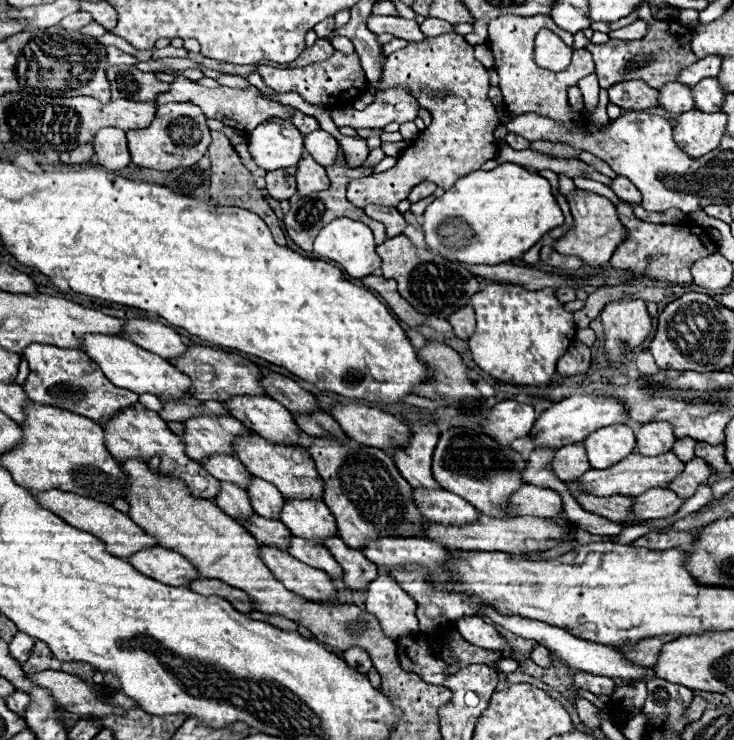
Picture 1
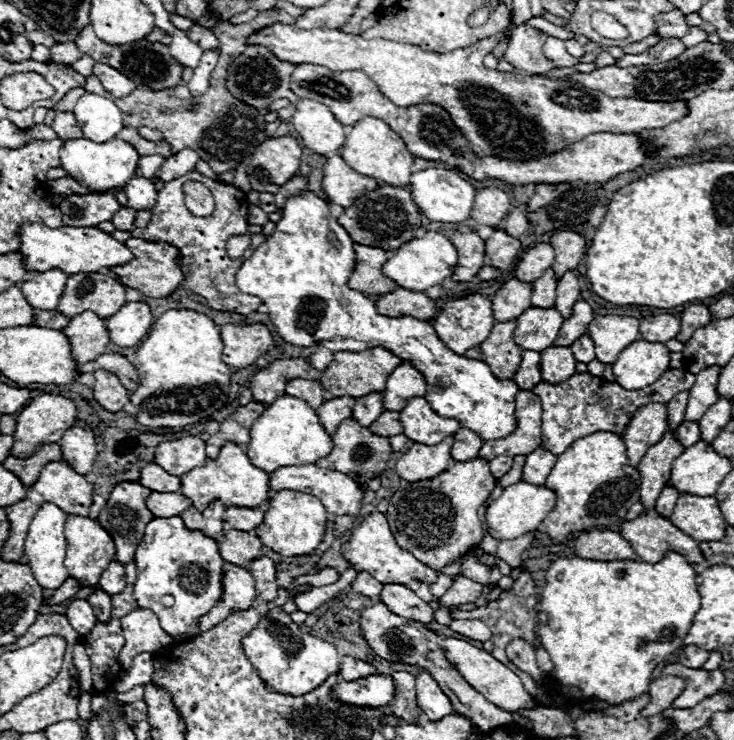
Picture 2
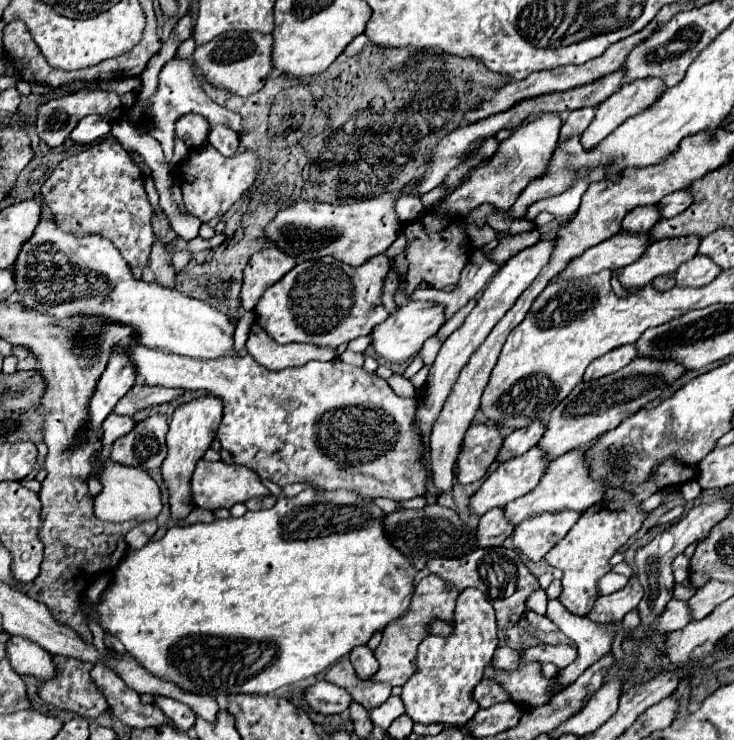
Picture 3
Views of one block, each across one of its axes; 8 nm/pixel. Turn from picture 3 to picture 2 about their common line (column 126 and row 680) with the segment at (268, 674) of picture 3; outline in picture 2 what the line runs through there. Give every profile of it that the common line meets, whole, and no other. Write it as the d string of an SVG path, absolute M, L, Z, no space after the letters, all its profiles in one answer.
M668 554L664 560L660 560L658 564L648 564L648 562L632 562L632 560L614 560L614 562L600 562L600 560L584 560L584 558L560 558L556 560L550 570L546 572L546 584L544 584L544 592L542 592L542 600L538 606L538 624L536 624L536 636L540 646L550 654L550 660L554 662L554 670L550 672L550 676L564 686L576 686L582 694L582 698L586 700L602 700L608 702L612 706L618 706L622 702L634 700L642 694L648 692L650 688L650 680L652 680L652 670L660 664L666 662L668 656L672 652L676 652L690 626L692 620L696 616L696 610L700 610L700 594L696 588L696 572L692 568L692 564L680 556L680 554Z

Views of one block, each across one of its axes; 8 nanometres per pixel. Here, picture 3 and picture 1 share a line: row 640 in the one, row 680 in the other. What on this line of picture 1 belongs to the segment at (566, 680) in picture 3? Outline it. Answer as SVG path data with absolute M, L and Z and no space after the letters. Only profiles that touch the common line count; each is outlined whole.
M578 672L574 676L574 686L576 688L582 688L582 690L588 690L596 696L612 696L614 692L614 680L612 678L604 678L604 676L598 676L598 674L588 674L588 672Z

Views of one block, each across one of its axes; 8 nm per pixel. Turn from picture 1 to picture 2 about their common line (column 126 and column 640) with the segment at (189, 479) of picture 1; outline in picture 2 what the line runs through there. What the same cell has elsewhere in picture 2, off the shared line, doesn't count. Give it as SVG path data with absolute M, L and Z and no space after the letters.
M646 404L640 410L636 410L622 432L628 464L636 466L648 452L648 448L662 440L666 428L666 404Z

